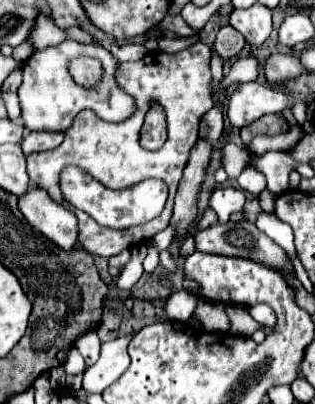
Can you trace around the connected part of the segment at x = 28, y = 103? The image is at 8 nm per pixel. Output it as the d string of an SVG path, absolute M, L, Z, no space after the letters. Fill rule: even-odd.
M63 41L57 47L49 47L43 51L33 53L23 63L23 83L19 87L19 101L21 101L21 119L29 131L65 131L73 117L83 109L95 109L95 113L105 121L121 121L127 119L133 111L133 99L125 95L117 83L113 81L113 73L117 69L117 59L113 59L107 49L95 45L79 45L75 41ZM77 57L93 57L101 61L103 75L95 89L85 89L77 85L69 73L69 63Z

